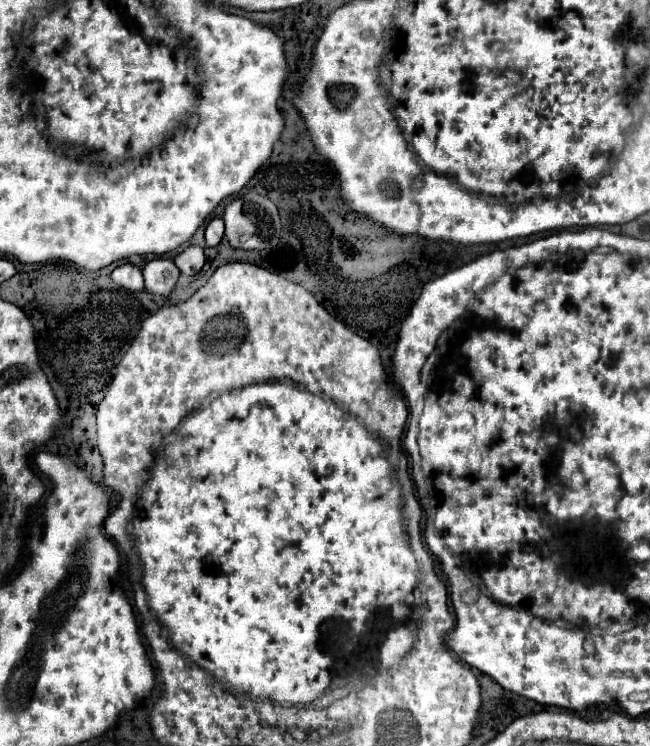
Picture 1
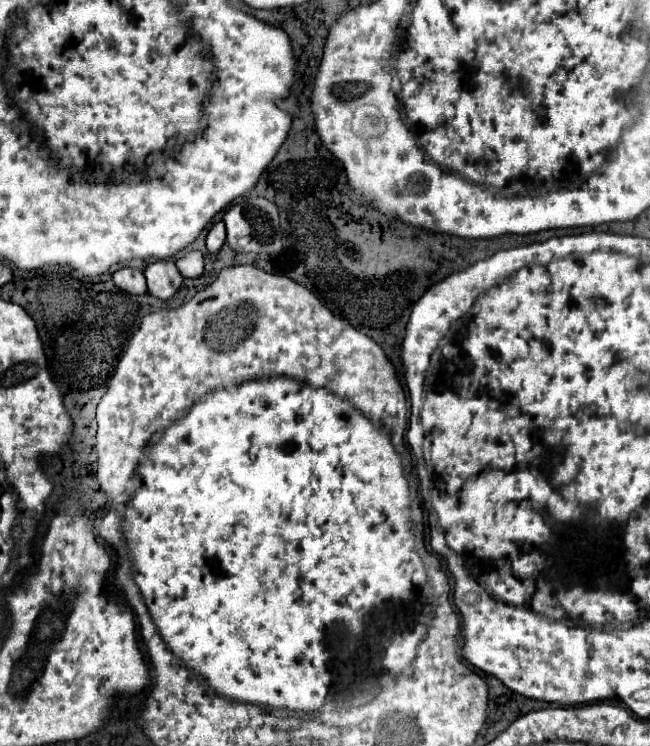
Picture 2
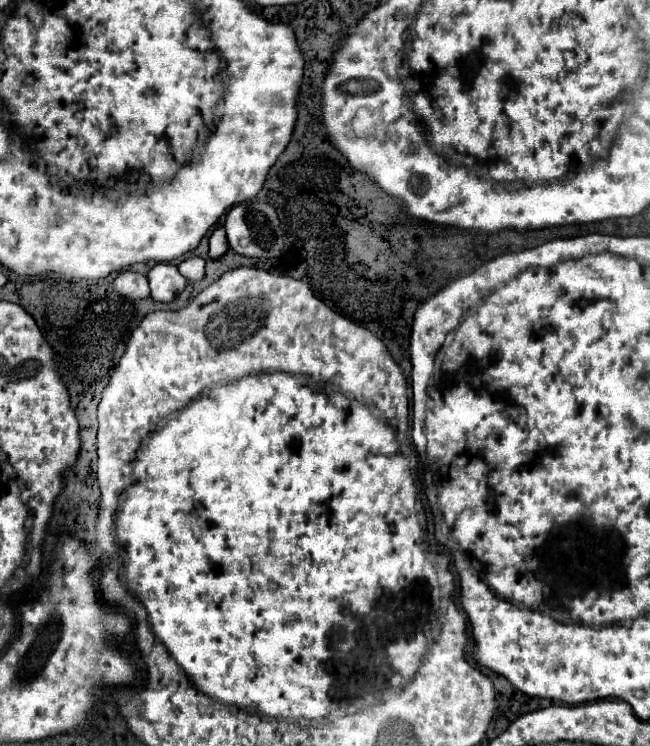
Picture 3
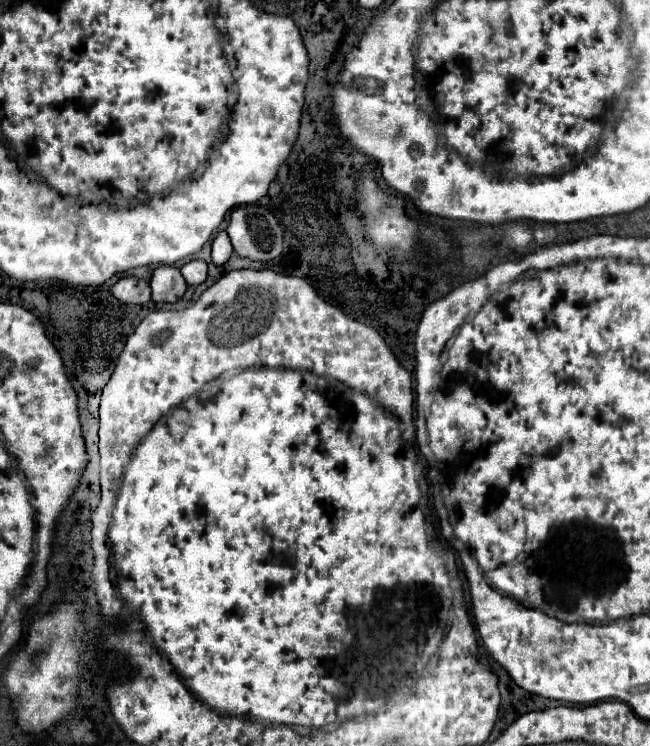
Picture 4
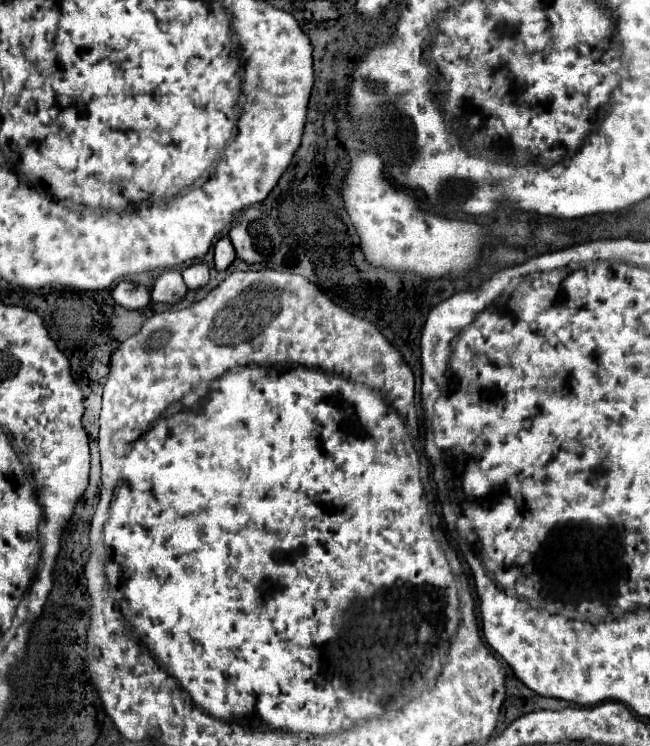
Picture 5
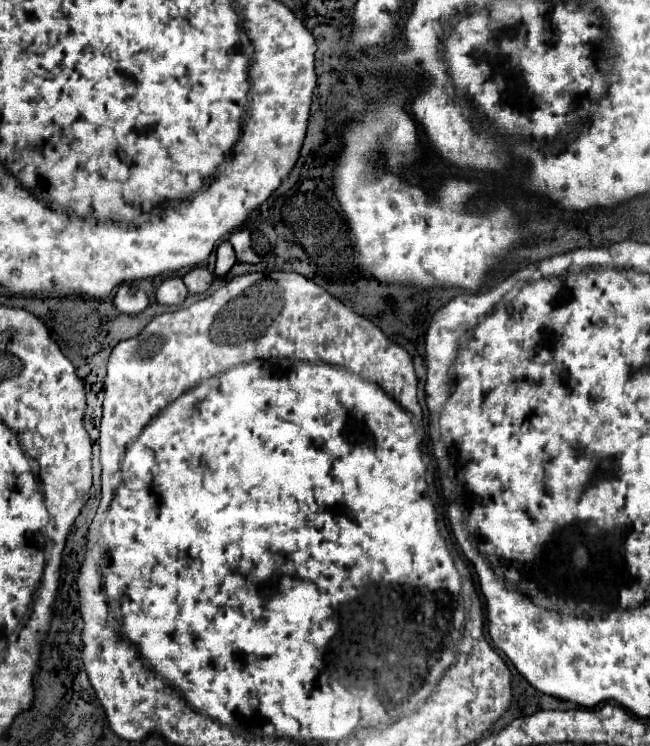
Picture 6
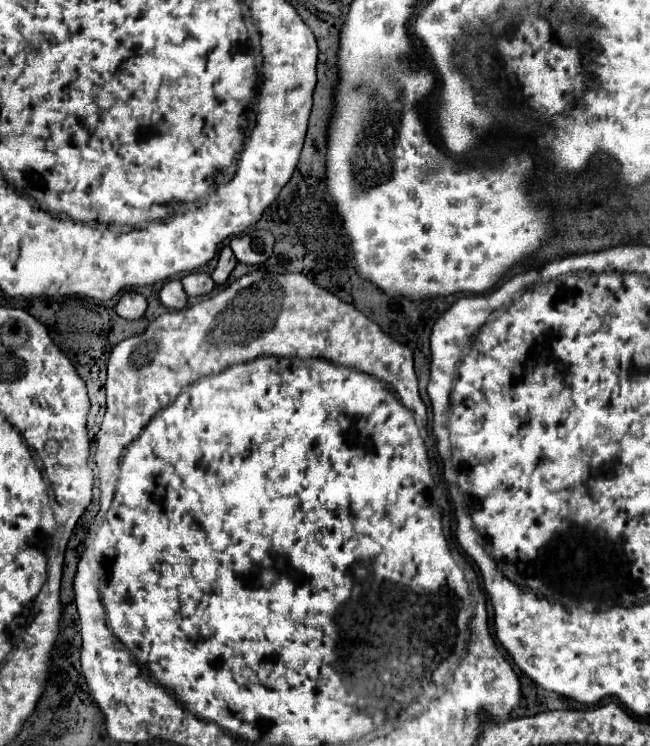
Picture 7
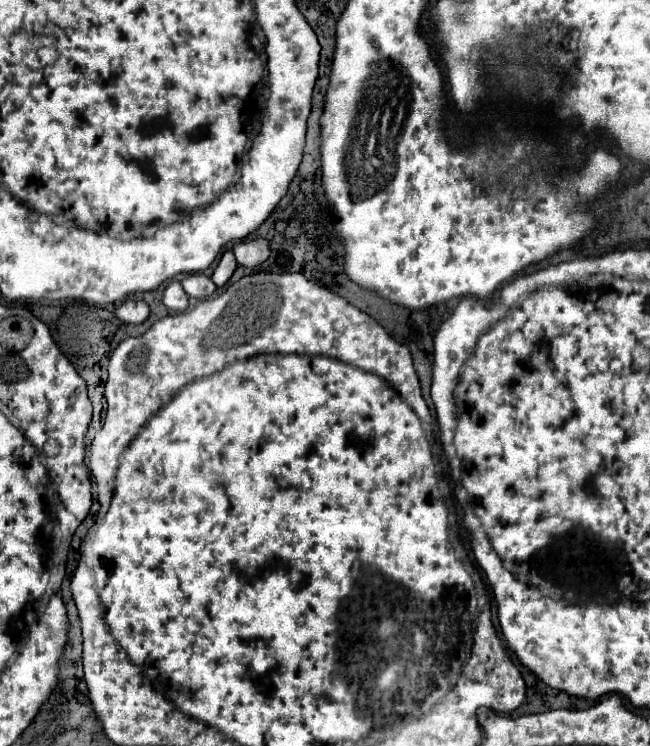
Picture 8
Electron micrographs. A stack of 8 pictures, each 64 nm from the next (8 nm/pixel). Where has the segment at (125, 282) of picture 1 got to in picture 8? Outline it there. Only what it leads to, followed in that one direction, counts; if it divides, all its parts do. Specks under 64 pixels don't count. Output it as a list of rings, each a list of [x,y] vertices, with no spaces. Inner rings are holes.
[[[132,296],[132,300],[124,300],[116,308],[114,316],[124,324],[142,324],[148,318],[148,306],[142,298]]]

